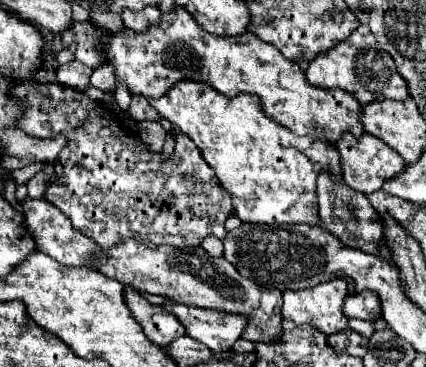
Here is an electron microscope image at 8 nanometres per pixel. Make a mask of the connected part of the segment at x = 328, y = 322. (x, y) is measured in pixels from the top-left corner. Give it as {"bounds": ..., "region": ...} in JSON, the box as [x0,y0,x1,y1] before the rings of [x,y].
{"bounds":[281,278,347,334],"region":[[[333,278],[327,282],[321,282],[315,288],[305,288],[305,290],[285,290],[283,292],[283,306],[281,306],[281,316],[285,320],[293,320],[299,324],[309,324],[321,330],[323,334],[335,334],[347,328],[347,318],[341,314],[343,300],[347,298],[347,282],[343,278]]]}

